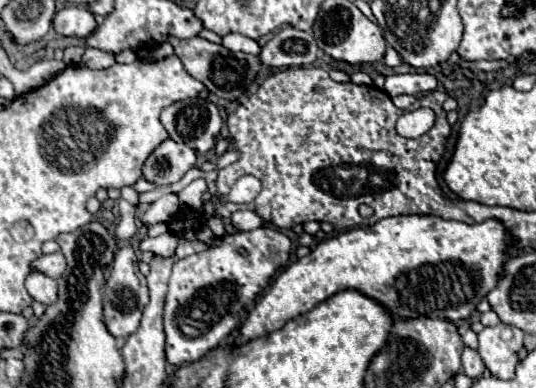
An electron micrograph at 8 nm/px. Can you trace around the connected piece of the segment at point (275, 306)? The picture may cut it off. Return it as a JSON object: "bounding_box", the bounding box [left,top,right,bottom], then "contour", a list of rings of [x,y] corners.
{"bounding_box":[233,215,509,347],"contour":[[[399,215],[371,227],[357,227],[321,241],[309,255],[281,269],[265,289],[247,319],[235,331],[233,345],[241,347],[257,337],[279,331],[293,317],[343,289],[357,289],[385,305],[395,317],[467,319],[475,305],[495,287],[509,237],[501,221],[467,225],[433,215]]]}

